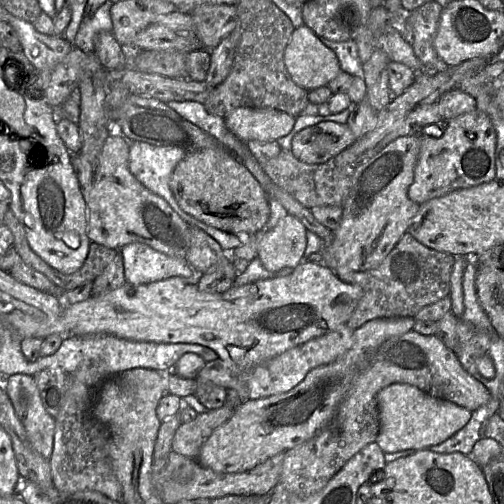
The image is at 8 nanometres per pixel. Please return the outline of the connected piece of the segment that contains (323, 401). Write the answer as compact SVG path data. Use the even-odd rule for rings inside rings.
M413 317L376 318L367 321L354 330L352 347L334 362L310 370L305 378L288 392L266 398L250 399L239 405L233 415L214 429L205 440L197 456L197 461L201 466L215 472L241 473L253 469L276 454L284 453L313 438L335 414L336 409L351 386L354 375L361 364L364 363L368 354L389 338L411 331L414 321Z

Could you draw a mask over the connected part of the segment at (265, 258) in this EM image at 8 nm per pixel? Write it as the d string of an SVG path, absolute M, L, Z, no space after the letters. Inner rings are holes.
M291 214L281 218L271 229L262 229L252 238L257 247L257 257L270 272L283 268L294 269L305 252L307 229Z

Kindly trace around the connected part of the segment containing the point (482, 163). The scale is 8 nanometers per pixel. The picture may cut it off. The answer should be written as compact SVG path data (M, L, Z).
M475 109L429 124L419 136L420 151L407 195L417 204L454 190L490 182L496 177L496 131L490 117Z

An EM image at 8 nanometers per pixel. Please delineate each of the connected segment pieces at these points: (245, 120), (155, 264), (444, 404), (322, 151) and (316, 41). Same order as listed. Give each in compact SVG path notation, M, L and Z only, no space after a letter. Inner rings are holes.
M238 107L225 117L227 128L242 141L276 141L291 132L296 117L276 109Z
M132 242L119 249L123 258L126 283L148 284L171 277L189 278L194 270L186 258L166 255L152 247Z
M393 383L378 393L380 430L375 443L384 453L426 450L443 443L470 420L472 412L457 404L433 397L406 383Z
M323 121L299 131L292 139L290 151L302 162L319 164L333 159L355 141L347 124Z
M305 25L293 31L284 63L292 80L308 91L327 85L342 71L335 52Z

